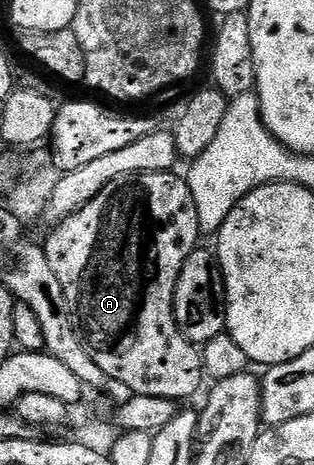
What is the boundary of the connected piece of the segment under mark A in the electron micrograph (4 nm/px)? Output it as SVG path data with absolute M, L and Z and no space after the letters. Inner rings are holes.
M152 171L116 179L95 201L68 215L50 231L53 232L43 239L45 256L51 261L55 277L59 277L59 285L63 285L63 297L67 297L77 334L85 351L91 353L91 361L107 373L110 381L122 383L133 395L174 401L191 398L203 384L201 352L177 330L173 316L179 273L203 238L188 182L173 171Z

